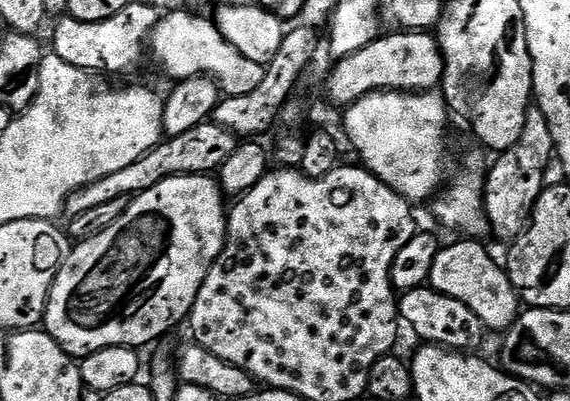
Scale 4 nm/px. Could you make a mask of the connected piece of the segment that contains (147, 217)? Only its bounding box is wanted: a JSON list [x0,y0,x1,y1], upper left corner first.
[44,175,228,357]

